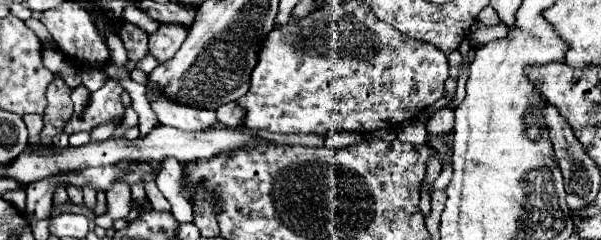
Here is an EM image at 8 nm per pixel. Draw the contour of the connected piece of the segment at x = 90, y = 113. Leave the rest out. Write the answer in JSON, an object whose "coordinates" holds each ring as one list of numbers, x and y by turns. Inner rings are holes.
{"coordinates":[[107,78,105,86,91,94,91,104,81,114,73,114,73,118,65,126,65,132,75,134,81,130,89,130,89,126,99,126,109,120,121,122,123,116,121,92,125,92,121,82,115,78]]}

